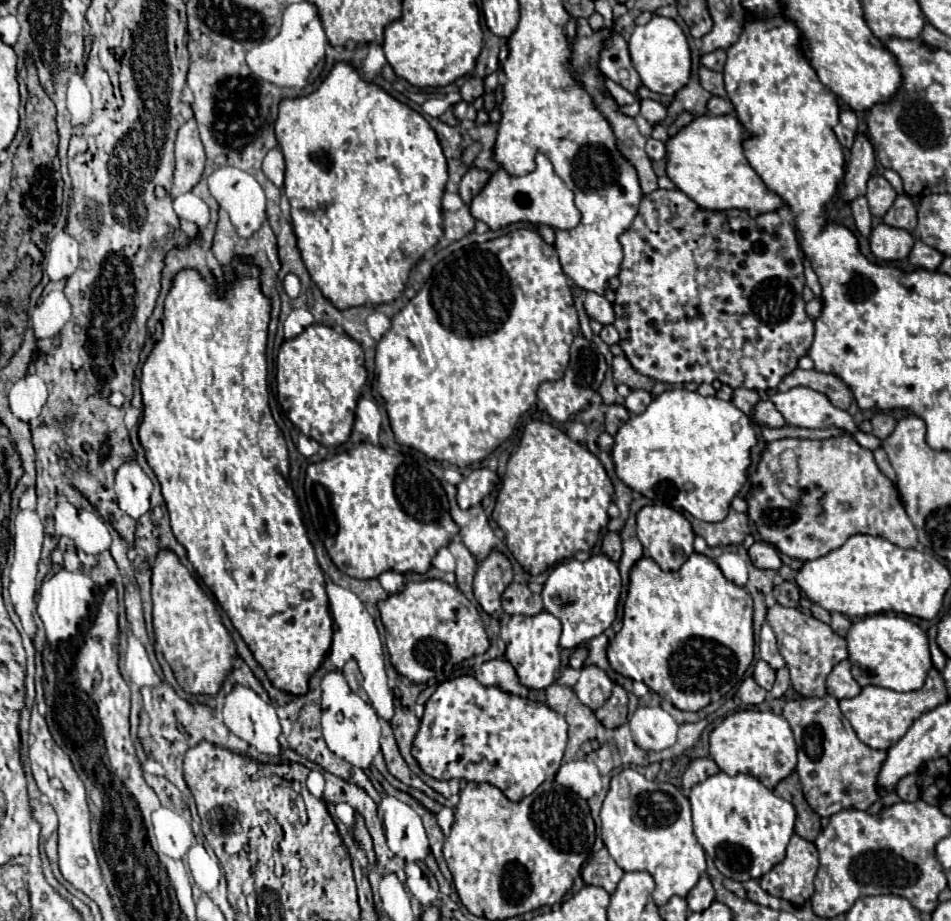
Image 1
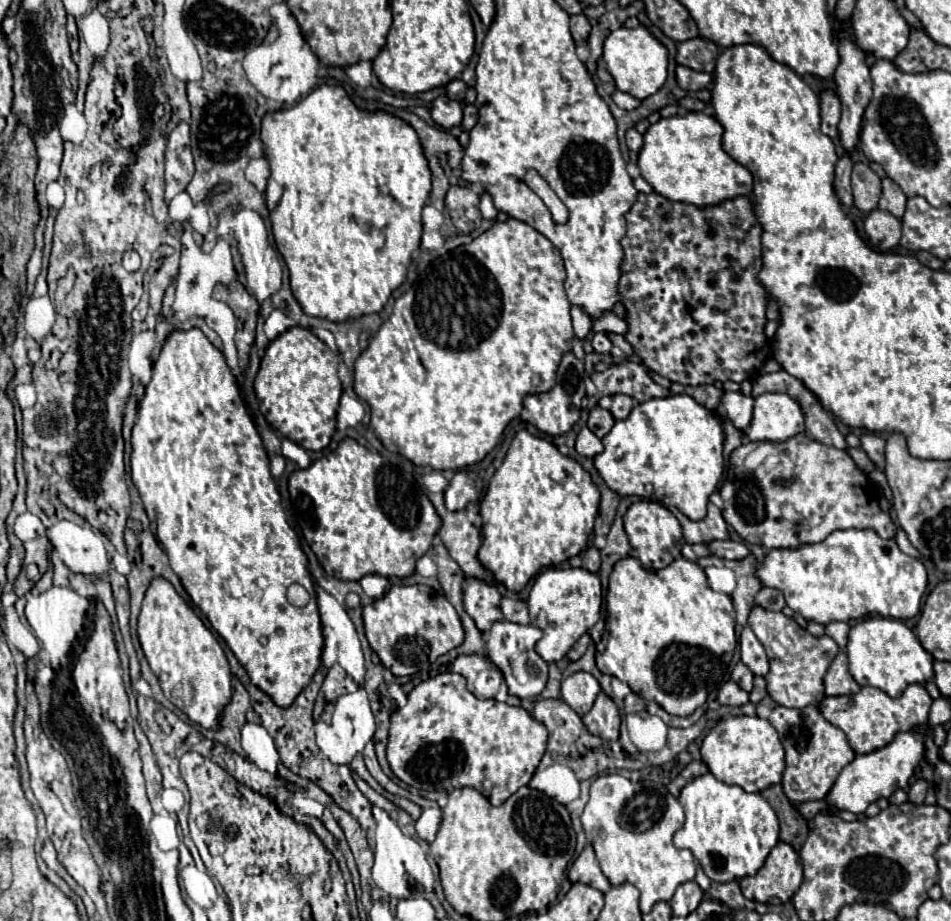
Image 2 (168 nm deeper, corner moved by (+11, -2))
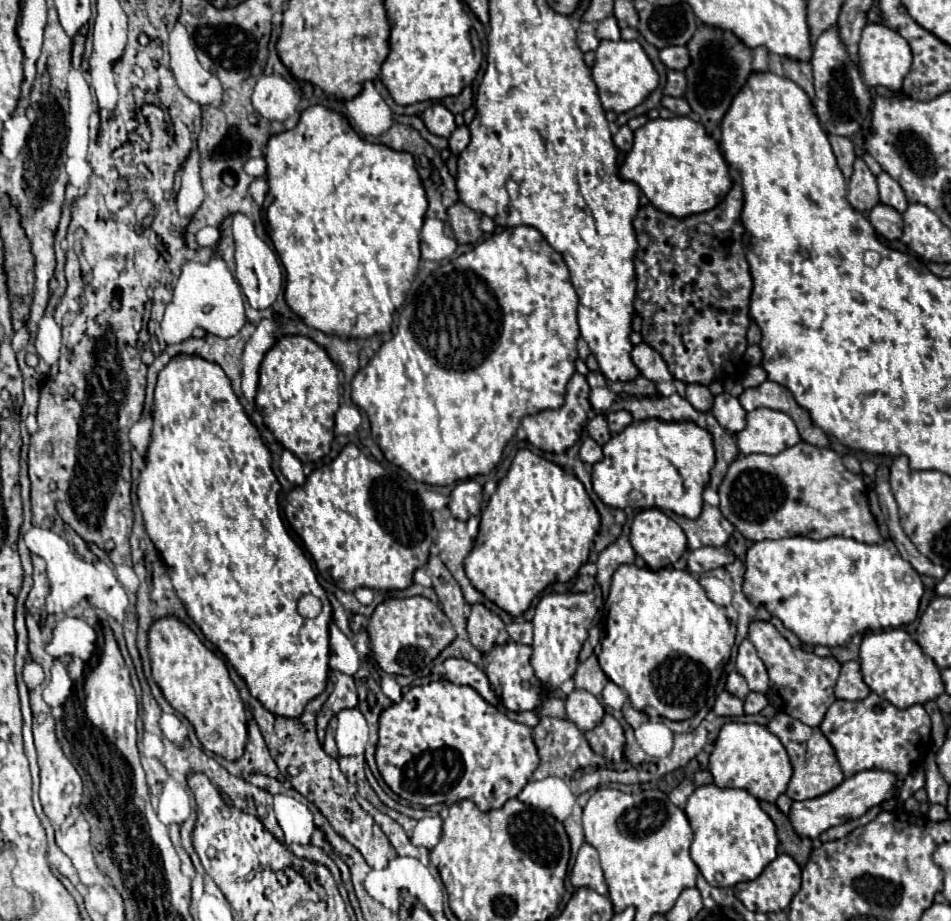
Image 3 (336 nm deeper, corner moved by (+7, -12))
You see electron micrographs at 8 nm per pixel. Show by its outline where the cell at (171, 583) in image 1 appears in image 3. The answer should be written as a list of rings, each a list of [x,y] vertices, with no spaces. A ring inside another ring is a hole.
[[[163,619],[163,623],[155,623],[155,627],[151,627],[149,655],[155,683],[161,687],[165,699],[191,721],[201,745],[227,761],[237,761],[247,745],[247,717],[239,691],[229,679],[225,661],[217,657],[213,651],[209,651],[189,627],[183,627],[183,623],[179,623],[179,619]]]

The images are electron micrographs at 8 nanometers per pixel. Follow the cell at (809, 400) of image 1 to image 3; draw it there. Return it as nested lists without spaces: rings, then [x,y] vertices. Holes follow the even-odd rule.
[[[755,409],[745,417],[745,429],[737,435],[739,453],[767,453],[777,455],[779,451],[799,443],[799,433],[793,419],[781,411]]]

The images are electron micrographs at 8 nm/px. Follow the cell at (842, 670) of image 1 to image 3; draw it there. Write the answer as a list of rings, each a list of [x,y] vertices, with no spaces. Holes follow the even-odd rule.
[[[859,661],[843,663],[837,685],[835,685],[835,697],[847,699],[847,701],[859,701],[859,699],[865,699],[869,693],[871,693],[871,689],[863,681]]]

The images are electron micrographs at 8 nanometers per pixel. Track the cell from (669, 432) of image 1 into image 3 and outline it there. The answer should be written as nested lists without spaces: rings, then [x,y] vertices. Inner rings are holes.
[[[659,419],[629,425],[605,445],[603,461],[593,465],[591,481],[599,499],[613,507],[657,507],[695,519],[703,509],[703,489],[715,463],[711,435],[695,423],[663,423]]]

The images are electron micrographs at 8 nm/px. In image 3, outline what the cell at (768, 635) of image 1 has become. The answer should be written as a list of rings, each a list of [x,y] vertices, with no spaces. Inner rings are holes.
[[[745,639],[739,645],[739,655],[737,655],[737,671],[745,677],[747,685],[751,691],[757,693],[767,693],[769,689],[769,677],[765,671],[763,661],[759,659],[753,643],[749,639]]]

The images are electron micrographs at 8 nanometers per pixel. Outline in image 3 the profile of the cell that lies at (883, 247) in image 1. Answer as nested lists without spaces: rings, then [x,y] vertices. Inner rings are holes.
[[[877,203],[871,211],[869,211],[869,223],[875,227],[875,231],[887,239],[887,241],[895,241],[901,237],[903,231],[903,217],[899,211],[895,211],[889,205]]]

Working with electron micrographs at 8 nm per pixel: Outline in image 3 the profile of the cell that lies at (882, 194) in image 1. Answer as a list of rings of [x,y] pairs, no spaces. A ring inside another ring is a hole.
[[[857,157],[853,163],[853,175],[849,181],[847,199],[857,211],[871,211],[871,207],[875,207],[879,203],[877,179],[861,157]]]

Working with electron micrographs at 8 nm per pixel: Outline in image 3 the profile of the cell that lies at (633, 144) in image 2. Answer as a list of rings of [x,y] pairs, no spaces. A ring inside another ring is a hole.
[[[621,125],[617,129],[617,133],[613,135],[613,143],[615,147],[619,147],[621,151],[629,151],[631,149],[631,143],[633,143],[633,131],[627,127],[627,125]]]

